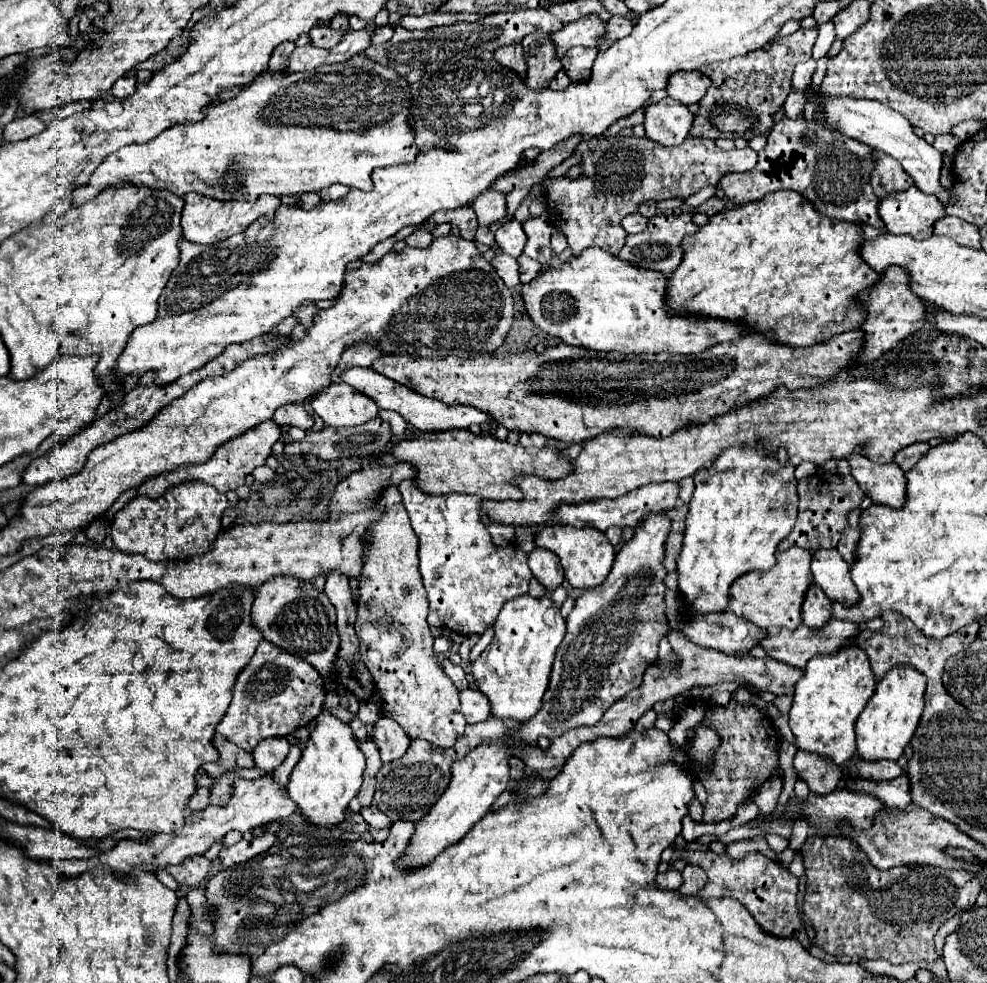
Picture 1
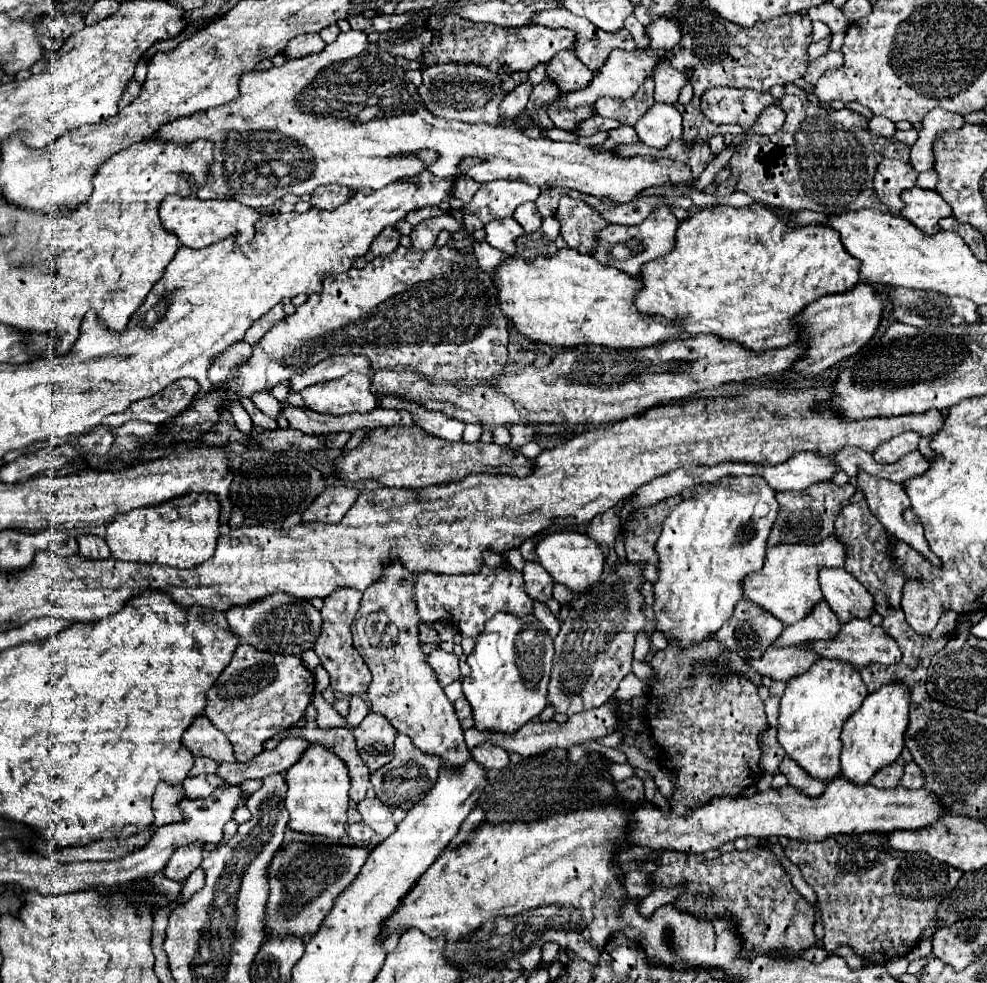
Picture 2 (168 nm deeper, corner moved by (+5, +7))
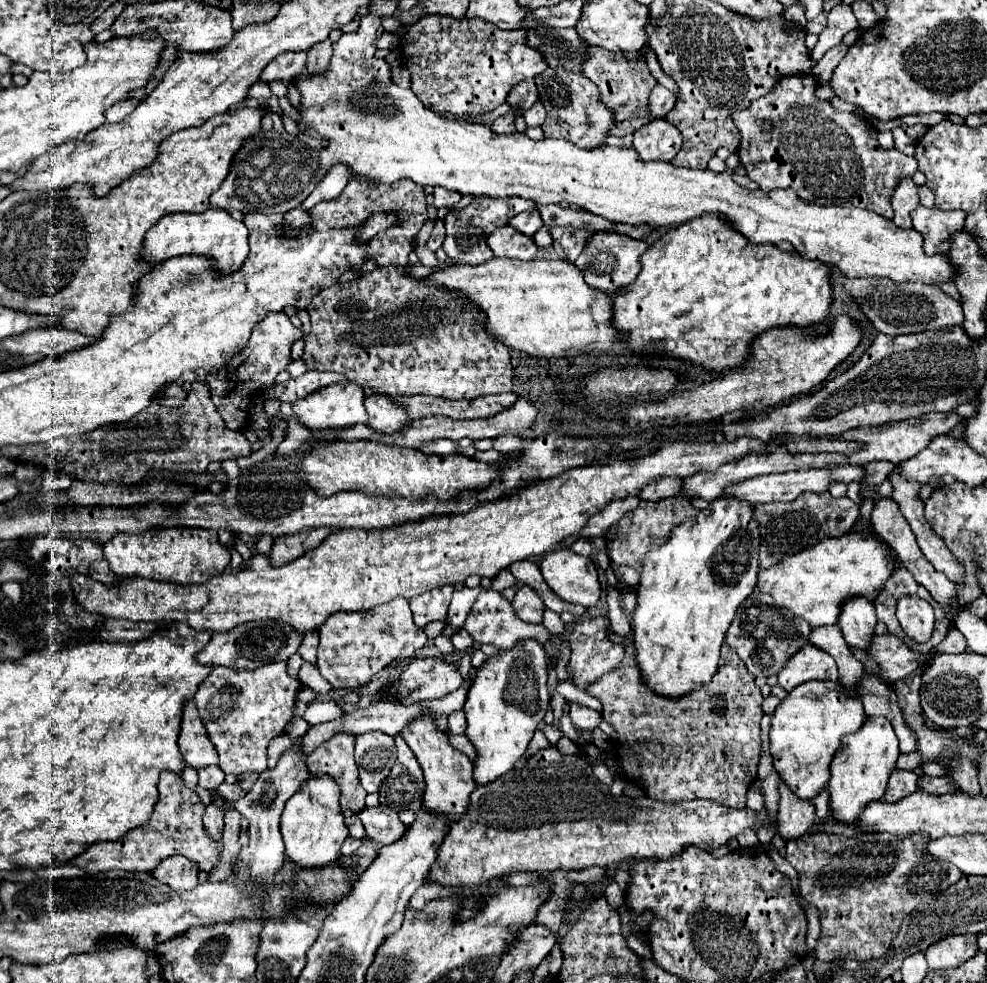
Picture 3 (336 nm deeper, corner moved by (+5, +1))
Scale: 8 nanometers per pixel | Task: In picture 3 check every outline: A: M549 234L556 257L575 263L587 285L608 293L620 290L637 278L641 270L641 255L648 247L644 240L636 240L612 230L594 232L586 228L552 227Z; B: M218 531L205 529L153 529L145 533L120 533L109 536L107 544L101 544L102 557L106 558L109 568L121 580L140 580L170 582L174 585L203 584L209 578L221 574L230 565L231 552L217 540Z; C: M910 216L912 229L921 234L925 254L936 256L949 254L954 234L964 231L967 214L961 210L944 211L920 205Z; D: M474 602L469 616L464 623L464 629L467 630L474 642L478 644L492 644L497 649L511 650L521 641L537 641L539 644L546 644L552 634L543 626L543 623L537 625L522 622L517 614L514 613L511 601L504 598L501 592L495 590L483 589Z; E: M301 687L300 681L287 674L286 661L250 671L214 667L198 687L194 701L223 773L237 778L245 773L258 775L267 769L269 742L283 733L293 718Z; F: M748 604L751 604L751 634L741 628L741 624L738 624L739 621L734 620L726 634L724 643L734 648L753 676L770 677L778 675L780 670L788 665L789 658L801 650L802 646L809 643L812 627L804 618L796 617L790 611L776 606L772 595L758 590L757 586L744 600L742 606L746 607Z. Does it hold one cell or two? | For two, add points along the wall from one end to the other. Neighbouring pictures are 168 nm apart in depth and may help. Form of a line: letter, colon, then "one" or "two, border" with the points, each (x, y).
A: two, border (594, 232), (584, 243), (580, 253), (574, 260), (575, 262)
B: one
C: one
D: one
E: one
F: one

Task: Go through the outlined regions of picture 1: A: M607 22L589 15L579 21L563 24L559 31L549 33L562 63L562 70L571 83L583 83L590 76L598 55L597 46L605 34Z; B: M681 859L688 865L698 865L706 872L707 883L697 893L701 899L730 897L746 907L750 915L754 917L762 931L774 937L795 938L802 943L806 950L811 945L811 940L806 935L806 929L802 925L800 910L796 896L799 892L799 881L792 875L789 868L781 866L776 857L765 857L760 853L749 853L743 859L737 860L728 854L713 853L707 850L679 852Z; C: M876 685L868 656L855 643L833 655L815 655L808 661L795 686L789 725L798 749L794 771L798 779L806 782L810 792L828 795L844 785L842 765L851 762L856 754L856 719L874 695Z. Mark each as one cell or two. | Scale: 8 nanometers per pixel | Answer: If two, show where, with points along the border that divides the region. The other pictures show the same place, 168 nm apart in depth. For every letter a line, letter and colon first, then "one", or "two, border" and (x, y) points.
A: two, border (596, 48), (580, 45), (572, 46), (561, 60)
B: one
C: two, border (798, 750), (815, 753), (841, 767)

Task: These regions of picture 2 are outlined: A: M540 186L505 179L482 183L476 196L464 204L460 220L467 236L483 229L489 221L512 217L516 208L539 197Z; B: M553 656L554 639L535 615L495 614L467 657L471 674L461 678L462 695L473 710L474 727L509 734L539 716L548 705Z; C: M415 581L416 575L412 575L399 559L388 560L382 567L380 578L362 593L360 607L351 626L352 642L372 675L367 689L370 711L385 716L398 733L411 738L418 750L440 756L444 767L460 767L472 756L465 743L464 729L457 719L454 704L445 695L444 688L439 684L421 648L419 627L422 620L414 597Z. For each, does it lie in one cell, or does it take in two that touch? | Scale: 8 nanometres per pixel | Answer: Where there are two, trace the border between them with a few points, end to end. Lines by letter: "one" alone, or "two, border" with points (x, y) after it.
A: one
B: one
C: one

